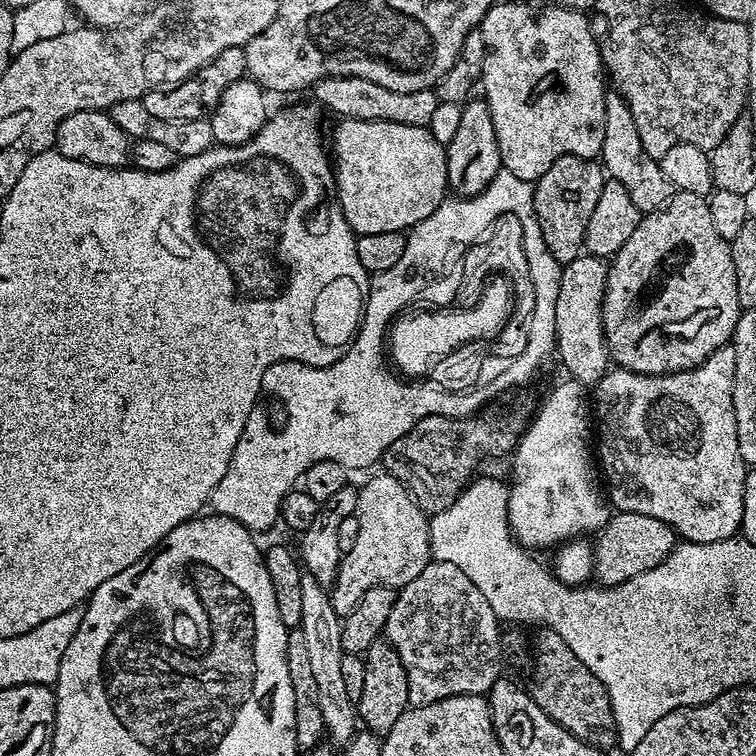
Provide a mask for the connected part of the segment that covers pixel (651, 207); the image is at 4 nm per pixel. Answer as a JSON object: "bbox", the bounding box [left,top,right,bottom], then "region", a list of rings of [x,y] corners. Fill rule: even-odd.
{"bbox":[599,90,672,214],"region":[[[615,90],[609,91],[604,97],[604,133],[599,159],[605,173],[626,186],[634,206],[638,206],[641,214],[658,210],[672,197],[672,184],[666,182],[666,174],[662,174],[660,162],[646,154],[642,138],[638,138],[638,126],[634,126],[634,114],[630,114],[630,108]]]}

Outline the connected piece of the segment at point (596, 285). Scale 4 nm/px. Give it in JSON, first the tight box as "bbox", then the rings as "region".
{"bbox":[554,254,610,386],"region":[[[582,254],[578,258],[574,258],[574,262],[563,265],[561,270],[555,307],[555,325],[557,328],[554,352],[557,357],[560,355],[560,360],[564,363],[565,370],[568,371],[567,375],[585,386],[595,386],[610,368],[608,346],[604,343],[604,327],[602,326],[602,302],[606,290],[608,266],[609,261],[607,259]]]}

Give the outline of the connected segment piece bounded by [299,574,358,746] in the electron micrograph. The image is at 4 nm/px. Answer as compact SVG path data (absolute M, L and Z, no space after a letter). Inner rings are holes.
M305 574L302 578L302 618L299 629L306 638L307 656L310 658L311 671L317 684L325 735L336 746L343 746L358 730L356 704L346 693L346 685L342 679L342 658L345 652L342 646L341 621L342 617L332 605L329 589L314 577Z

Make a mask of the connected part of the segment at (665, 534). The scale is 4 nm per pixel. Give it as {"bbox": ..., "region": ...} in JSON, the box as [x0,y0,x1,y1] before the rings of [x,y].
{"bbox":[592,511,678,586],"region":[[[617,511],[609,515],[608,521],[595,533],[592,544],[592,576],[600,586],[621,584],[634,579],[646,570],[654,570],[658,562],[672,553],[678,543],[676,532],[666,522],[650,518],[650,514],[634,514]]]}

